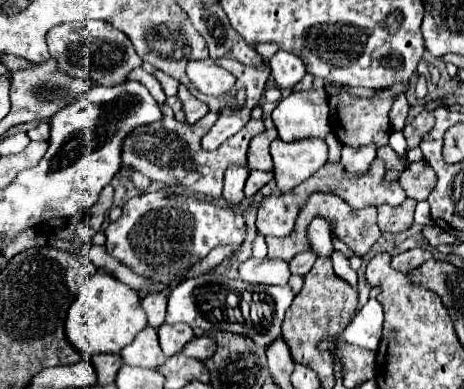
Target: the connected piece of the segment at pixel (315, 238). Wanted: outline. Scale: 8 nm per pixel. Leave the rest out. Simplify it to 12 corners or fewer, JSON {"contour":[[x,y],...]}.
{"contour":[[314,216],[308,226],[310,250],[316,256],[330,256],[330,224]]}

